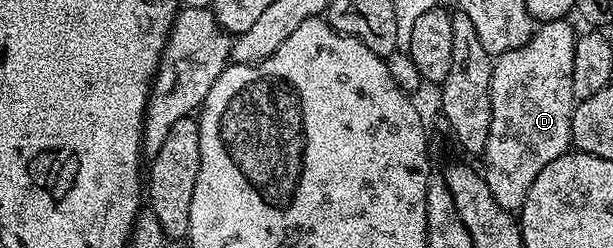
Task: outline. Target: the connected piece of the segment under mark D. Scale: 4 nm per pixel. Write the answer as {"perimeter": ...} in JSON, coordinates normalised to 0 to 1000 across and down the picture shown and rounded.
{"perimeter":[[[933,85],[886,89],[871,117],[866,161],[834,210],[809,222],[801,306],[801,516],[794,548],[794,597],[788,625],[791,685],[788,714],[798,746],[801,790],[819,839],[832,855],[848,851],[856,819],[866,742],[873,742],[873,710],[899,661],[899,645],[912,645],[912,629],[930,617],[935,536],[931,484],[938,399],[931,355],[931,306],[938,274],[938,185],[945,149],[935,125]]]}

